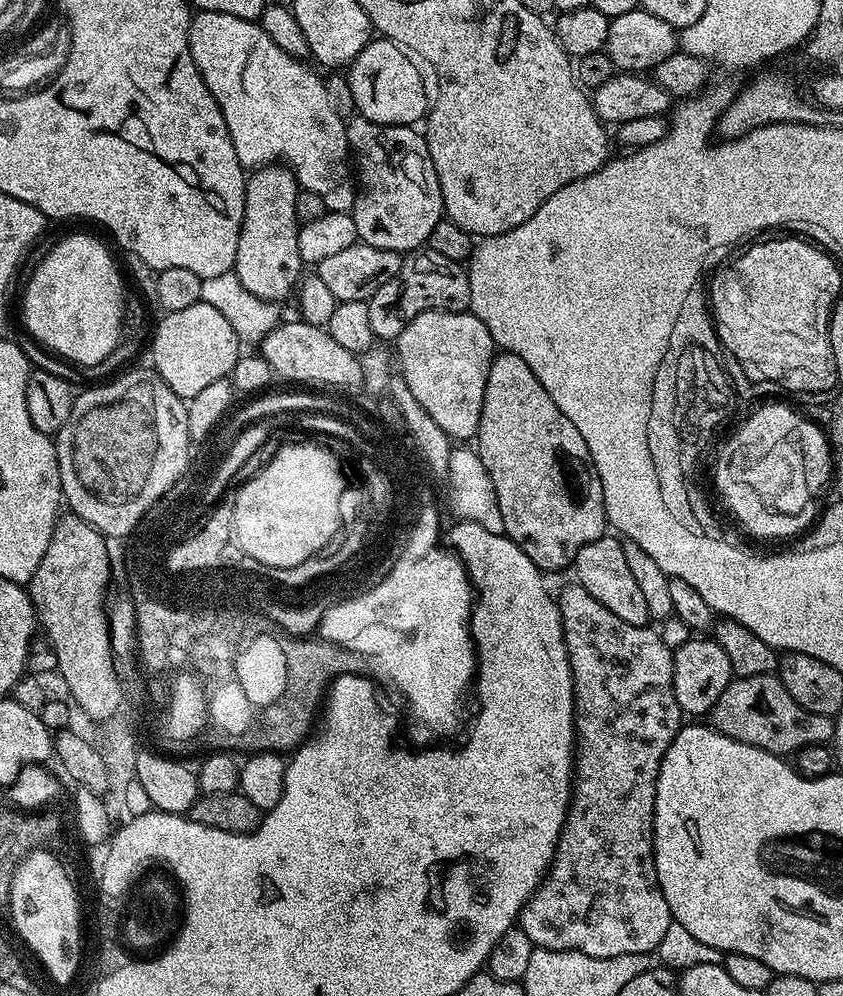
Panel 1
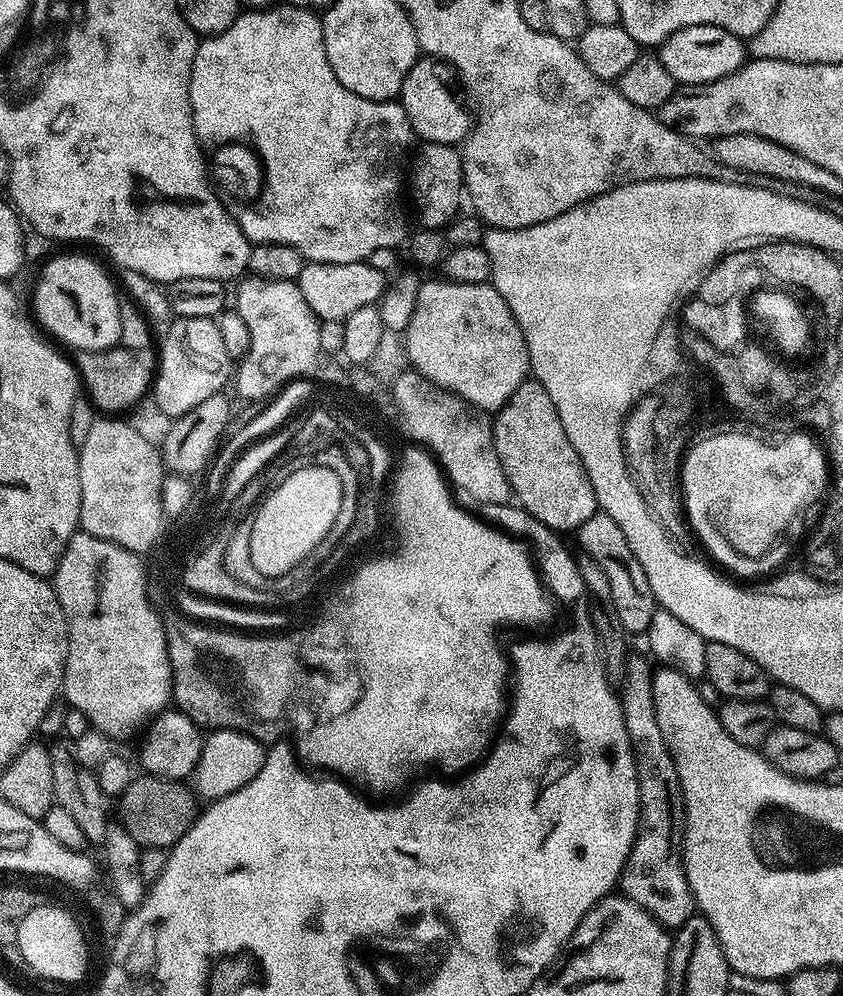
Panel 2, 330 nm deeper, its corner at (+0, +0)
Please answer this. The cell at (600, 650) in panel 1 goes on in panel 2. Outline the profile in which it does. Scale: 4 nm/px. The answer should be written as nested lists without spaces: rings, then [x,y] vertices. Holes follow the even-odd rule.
[[[635,654],[627,657],[622,677],[624,685],[618,688],[626,734],[630,738],[632,757],[636,759],[640,791],[640,825],[636,827],[636,837],[620,874],[618,888],[625,898],[645,908],[659,924],[675,930],[694,915],[694,901],[684,877],[684,865],[678,859],[678,824],[672,821],[672,792],[674,796],[677,787],[676,767],[662,738],[662,730],[658,730],[652,689],[654,668],[645,660]]]

